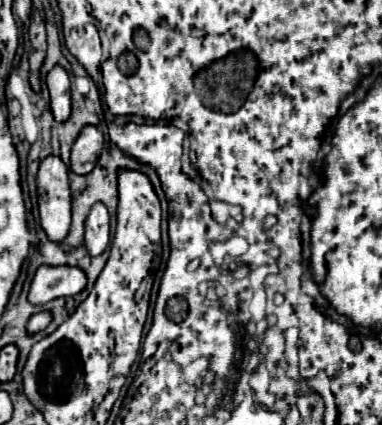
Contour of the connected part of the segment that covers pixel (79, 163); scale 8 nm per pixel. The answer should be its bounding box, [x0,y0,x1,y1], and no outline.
[70,126,104,176]

